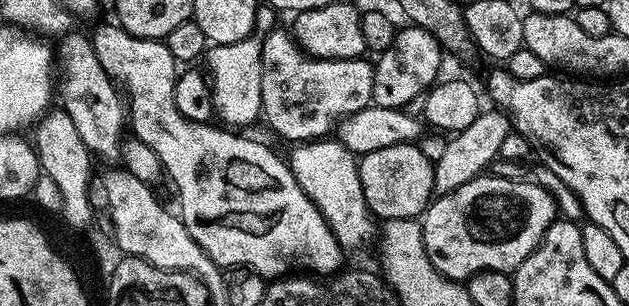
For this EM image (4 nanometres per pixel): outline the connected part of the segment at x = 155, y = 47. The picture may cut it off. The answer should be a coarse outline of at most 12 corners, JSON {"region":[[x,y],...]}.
{"region":[[113,21],[95,57],[177,186],[187,233],[269,281],[342,270],[288,162],[193,123],[165,42]]}

